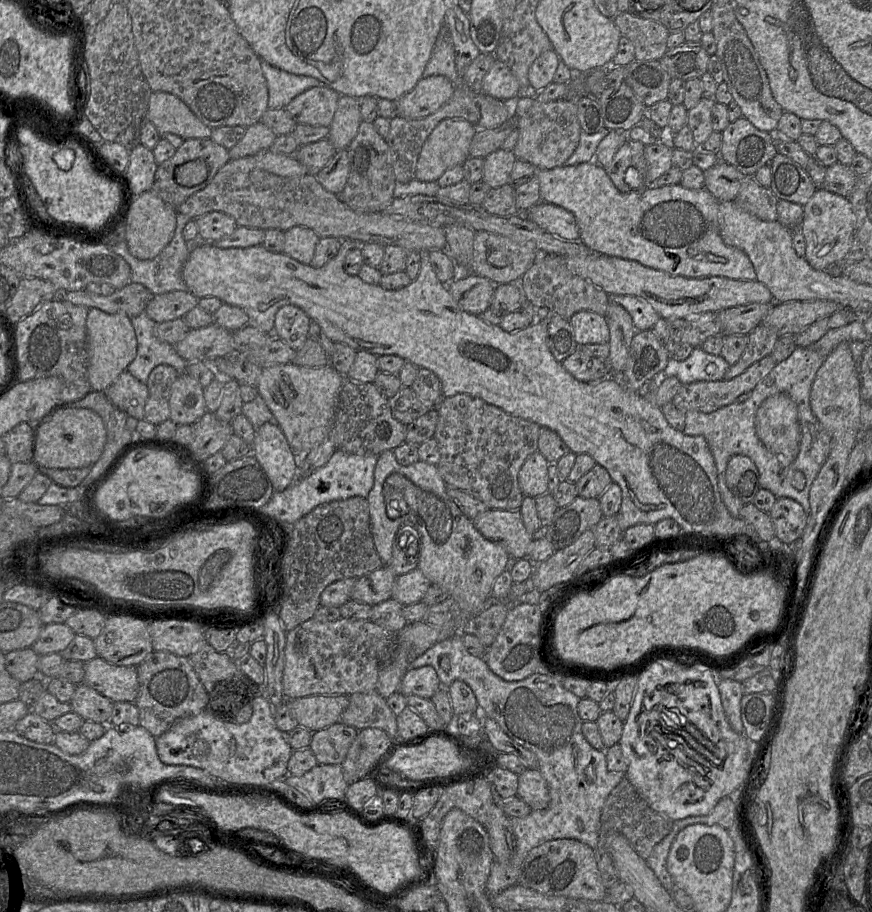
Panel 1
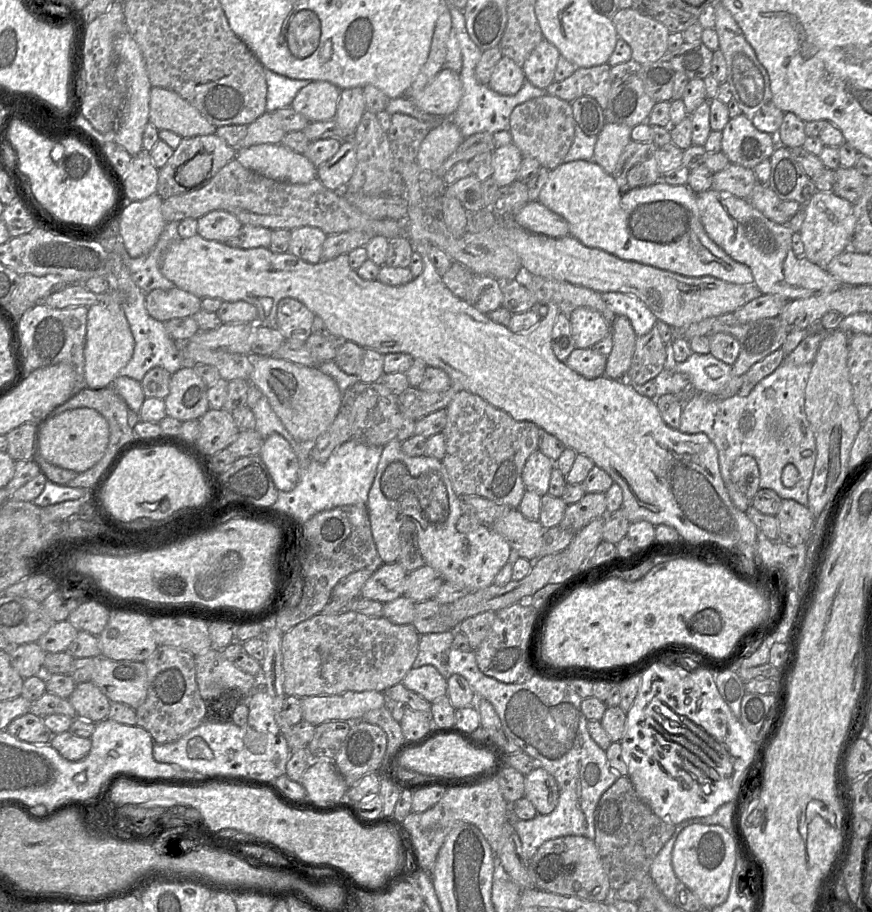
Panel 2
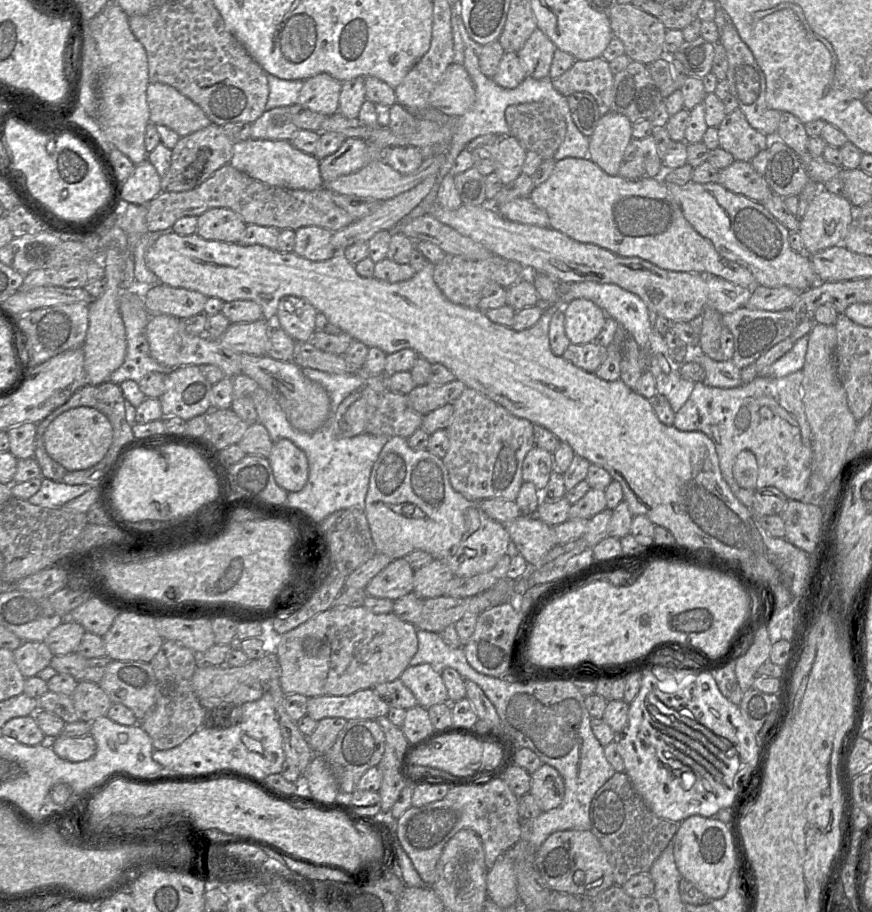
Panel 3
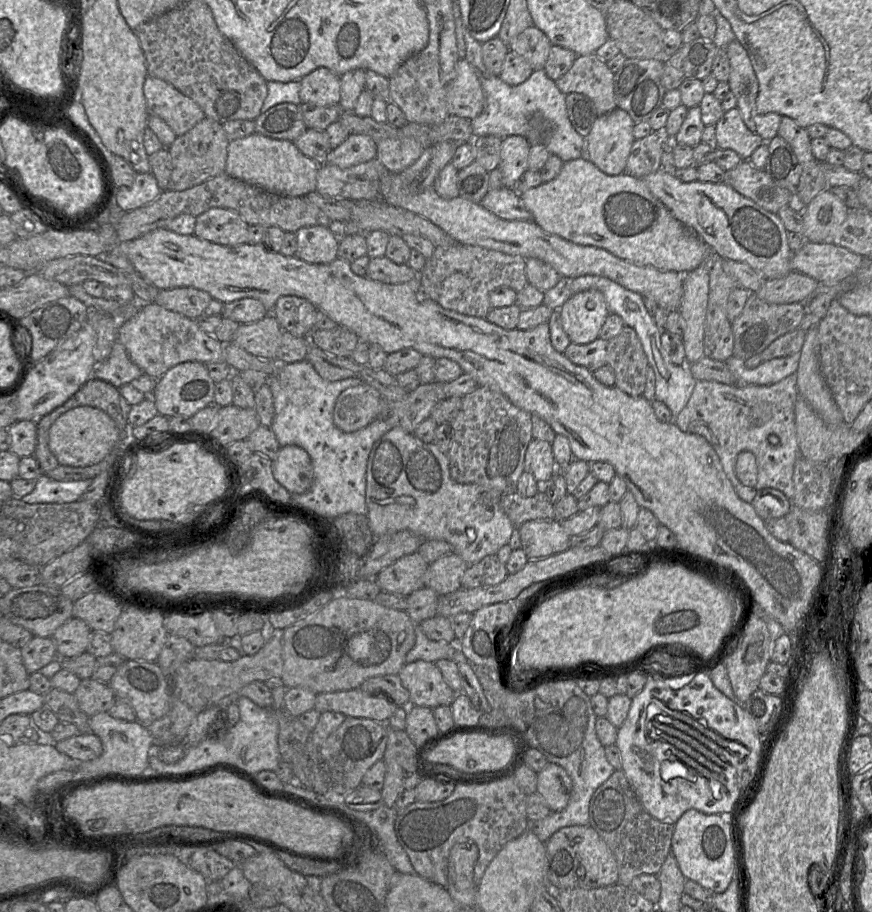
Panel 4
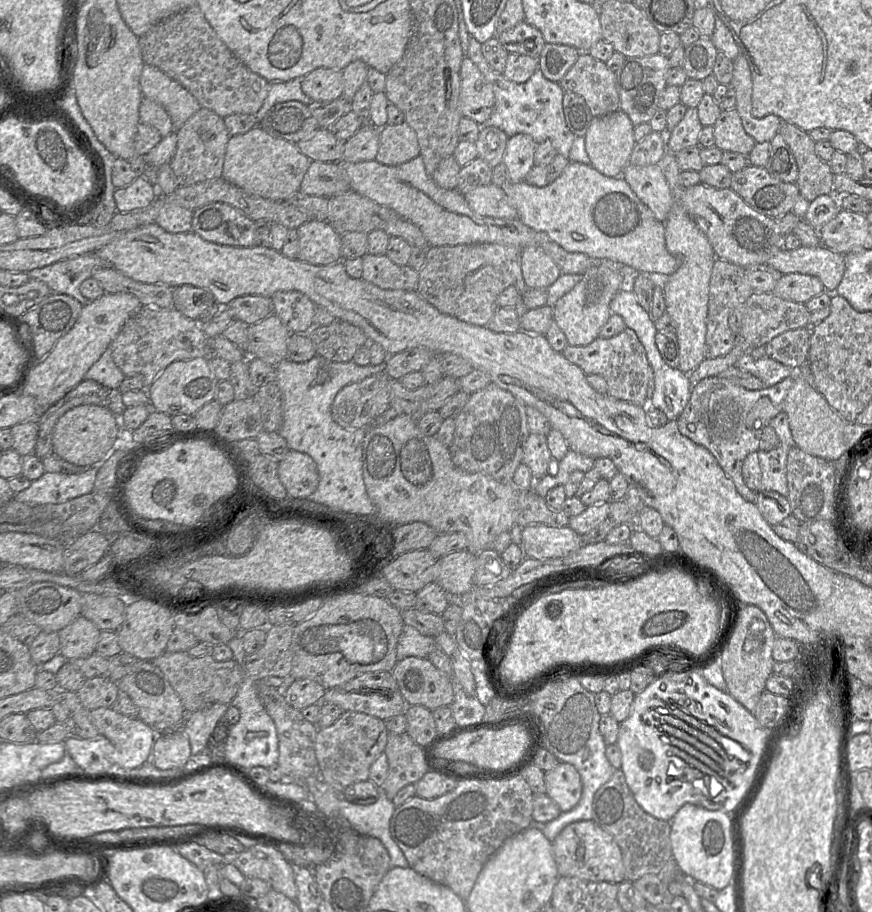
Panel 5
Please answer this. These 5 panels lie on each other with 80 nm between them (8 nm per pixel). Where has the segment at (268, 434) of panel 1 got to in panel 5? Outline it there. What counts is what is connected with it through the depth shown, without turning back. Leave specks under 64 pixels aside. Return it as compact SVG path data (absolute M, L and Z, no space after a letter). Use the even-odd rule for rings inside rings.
M290 450L278 463L278 477L290 498L307 499L317 489L319 475L316 463L305 453Z

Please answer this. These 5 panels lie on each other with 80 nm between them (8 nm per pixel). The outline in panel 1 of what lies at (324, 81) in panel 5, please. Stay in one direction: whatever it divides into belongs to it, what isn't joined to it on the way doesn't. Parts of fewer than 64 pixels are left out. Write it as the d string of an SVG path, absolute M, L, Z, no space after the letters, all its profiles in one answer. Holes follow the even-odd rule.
M326 85L316 86L294 97L285 109L297 124L329 127L339 97L338 92Z

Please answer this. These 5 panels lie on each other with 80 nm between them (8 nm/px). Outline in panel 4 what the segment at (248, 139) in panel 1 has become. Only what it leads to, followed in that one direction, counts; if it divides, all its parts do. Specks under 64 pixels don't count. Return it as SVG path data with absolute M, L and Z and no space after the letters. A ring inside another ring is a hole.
M292 103L277 104L261 113L254 122L255 133L292 142L308 129L299 106Z

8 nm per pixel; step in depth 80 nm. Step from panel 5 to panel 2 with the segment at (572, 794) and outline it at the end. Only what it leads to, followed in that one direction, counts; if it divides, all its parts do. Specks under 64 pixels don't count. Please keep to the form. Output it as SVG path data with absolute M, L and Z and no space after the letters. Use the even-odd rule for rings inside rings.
M542 767L525 775L525 797L538 814L550 814L557 806L559 789L555 778Z

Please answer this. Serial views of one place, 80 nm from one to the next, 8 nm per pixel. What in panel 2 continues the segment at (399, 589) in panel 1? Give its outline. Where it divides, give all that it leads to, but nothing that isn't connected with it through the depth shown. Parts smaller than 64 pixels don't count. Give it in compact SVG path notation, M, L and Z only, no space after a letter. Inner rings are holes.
M424 565L408 573L403 596L415 603L430 600L434 598L443 583L444 579L439 572L428 565Z

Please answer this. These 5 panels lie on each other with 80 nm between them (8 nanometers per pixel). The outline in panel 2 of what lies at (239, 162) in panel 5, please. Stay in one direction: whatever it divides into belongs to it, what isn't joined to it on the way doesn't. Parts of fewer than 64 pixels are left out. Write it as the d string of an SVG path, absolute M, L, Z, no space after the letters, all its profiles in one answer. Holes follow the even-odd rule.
M281 143L238 149L235 159L245 168L276 181L306 184L317 177L317 167L304 154Z

